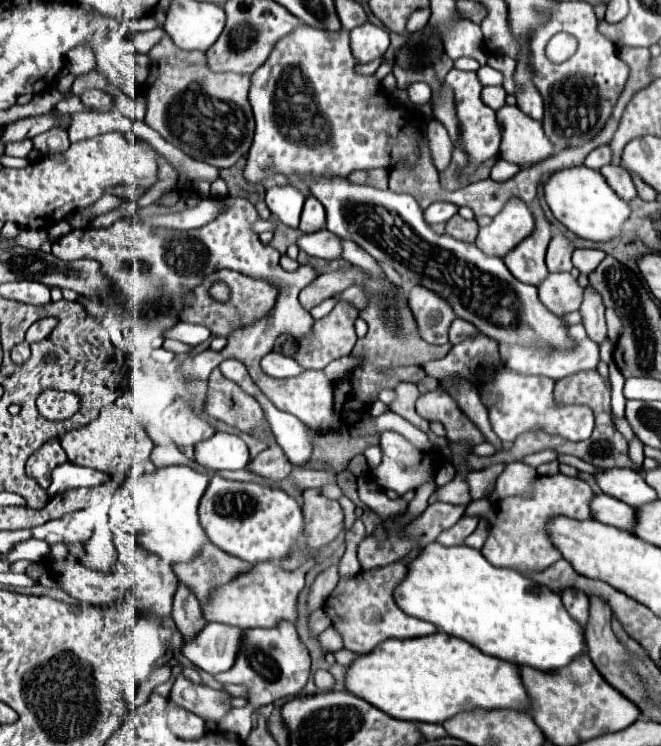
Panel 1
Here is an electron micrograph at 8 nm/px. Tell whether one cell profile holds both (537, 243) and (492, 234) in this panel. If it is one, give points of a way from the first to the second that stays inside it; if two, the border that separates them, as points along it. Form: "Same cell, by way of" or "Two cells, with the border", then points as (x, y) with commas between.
Two cells, with the border (503, 258), (507, 256), (507, 253), (513, 251), (521, 241), (524, 241), (533, 234), (535, 218), (532, 214), (531, 206)

